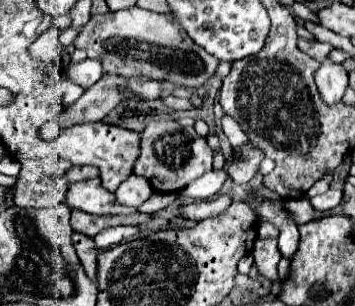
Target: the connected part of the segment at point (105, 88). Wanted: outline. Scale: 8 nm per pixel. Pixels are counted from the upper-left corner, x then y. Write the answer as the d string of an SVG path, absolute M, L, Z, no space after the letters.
M102 75L102 79L92 85L74 105L48 121L40 129L40 135L46 141L54 141L66 125L102 121L124 99L124 93L120 93L120 85L124 85L124 81L128 79L120 75Z

